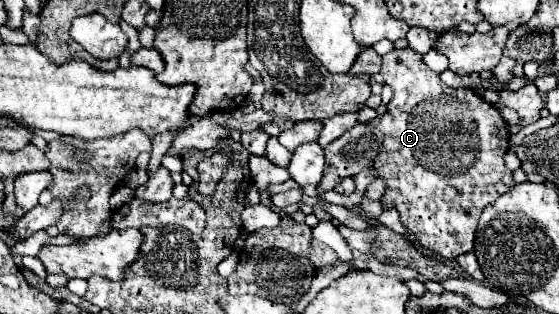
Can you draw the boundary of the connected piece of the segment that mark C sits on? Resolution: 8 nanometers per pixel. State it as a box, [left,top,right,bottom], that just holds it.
[372,47,514,259]

